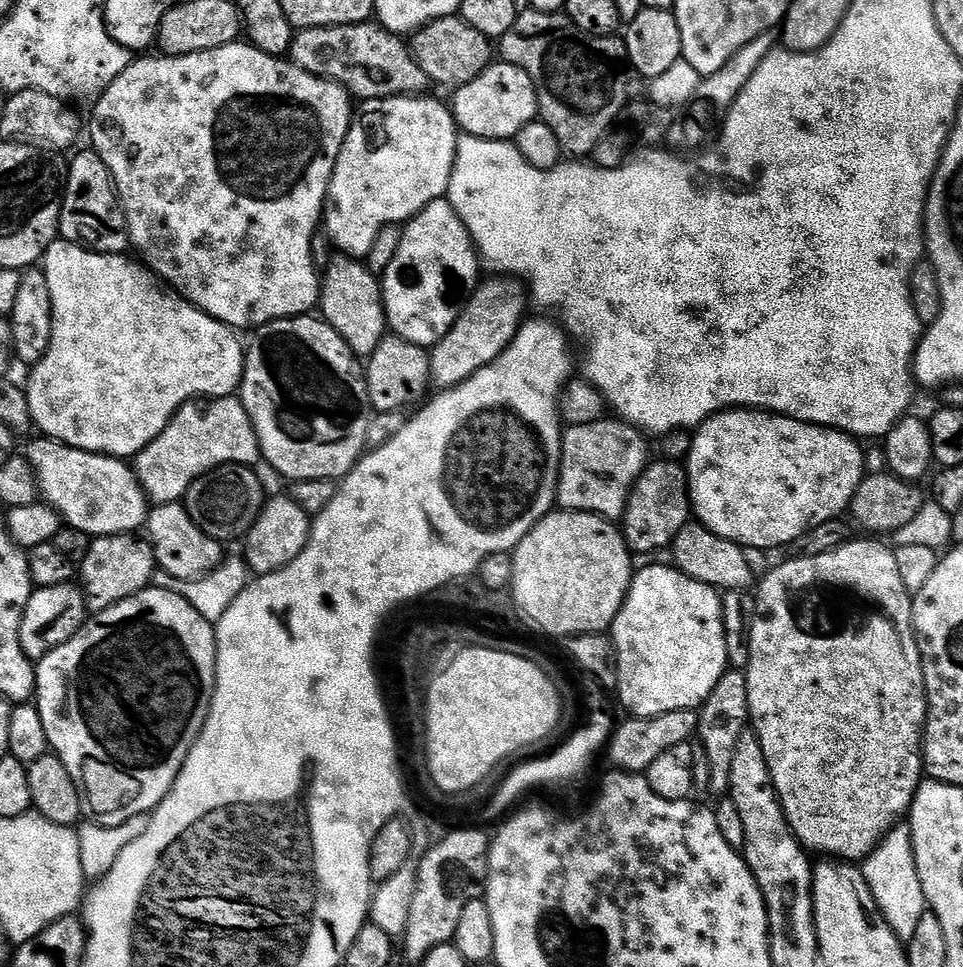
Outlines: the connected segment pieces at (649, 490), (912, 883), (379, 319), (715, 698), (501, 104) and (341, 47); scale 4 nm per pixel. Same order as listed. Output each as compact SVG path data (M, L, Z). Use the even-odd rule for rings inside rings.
M672 462L651 463L636 481L622 517L622 535L629 551L639 556L669 549L677 534L689 523L691 514L687 473L683 467L678 467Z
M896 830L881 843L880 847L863 863L864 879L868 882L868 891L876 901L877 909L884 923L901 941L914 938L922 918L926 915L926 905L922 894L922 882L918 878L918 868L914 862L912 841L907 831Z
M367 267L332 268L328 273L323 273L318 308L319 311L324 311L324 316L328 319L325 320L327 327L335 330L357 357L371 356L385 335L386 313L382 299L382 284L377 277L368 272Z
M729 670L718 682L710 698L698 712L698 740L702 747L702 755L710 766L711 795L724 798L729 795L731 767L734 766L734 754L738 750L738 742L749 727L748 714L748 677L743 671Z
M493 63L474 82L455 89L454 96L456 101L451 101L450 111L456 118L457 129L476 140L511 141L538 116L536 88L532 79L513 64Z
M372 22L365 23L363 26L352 26L347 30L337 31L335 36L336 44L322 49L321 52L309 54L309 65L307 64L307 67L314 70L316 76L327 78L329 81L339 84L345 92L351 94L357 101L359 101L358 99L389 99L388 101L391 101L393 98L416 98L427 93L424 91L430 88L428 76L417 66L410 53L409 45L401 37L393 36L391 32L385 32L383 28Z

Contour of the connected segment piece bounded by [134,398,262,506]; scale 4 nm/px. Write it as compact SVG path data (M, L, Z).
M224 398L211 404L214 405L204 409L196 408L200 406L181 408L163 434L145 452L135 457L134 471L144 495L153 505L181 503L193 491L191 488L195 480L227 464L248 468L251 464L261 463L260 443L239 399Z

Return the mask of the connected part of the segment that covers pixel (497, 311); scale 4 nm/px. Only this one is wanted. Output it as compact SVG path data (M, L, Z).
M487 282L481 283L472 296L469 297L465 309L456 319L454 327L441 339L439 344L433 347L430 354L431 383L435 387L436 385L440 387L440 390L454 389L457 385L467 381L473 374L497 360L520 331L525 319L524 310L526 306L528 307L528 300L525 295L523 297L516 292L503 288L498 282L490 284L487 284Z

